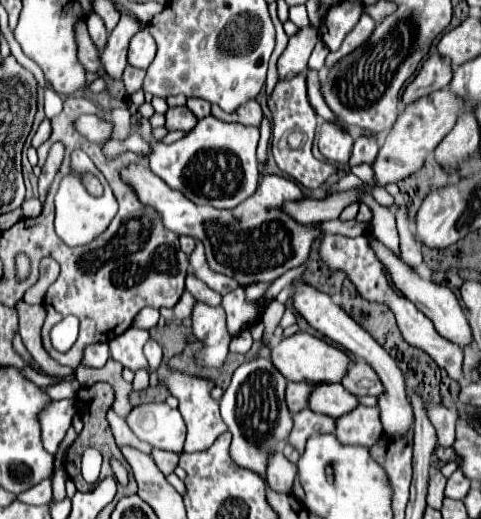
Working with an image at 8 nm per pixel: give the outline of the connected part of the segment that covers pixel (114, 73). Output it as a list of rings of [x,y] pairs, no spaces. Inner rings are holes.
[[[121,17],[117,27],[111,31],[105,49],[101,51],[101,67],[111,79],[119,79],[127,65],[127,41],[139,31],[139,23],[131,17]]]

